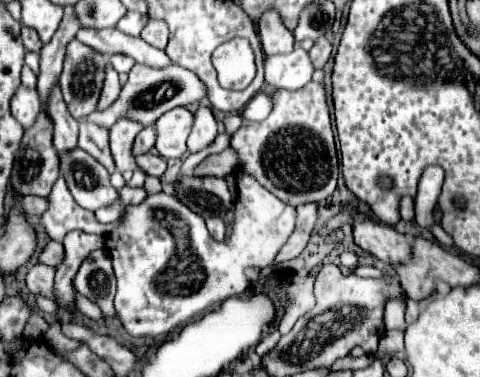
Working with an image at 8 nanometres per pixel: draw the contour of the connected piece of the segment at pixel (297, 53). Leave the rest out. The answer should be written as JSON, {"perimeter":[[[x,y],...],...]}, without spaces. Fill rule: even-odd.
{"perimeter":[[[295,48],[289,54],[269,56],[265,60],[265,86],[277,90],[299,90],[313,76],[313,64],[303,48]]]}

